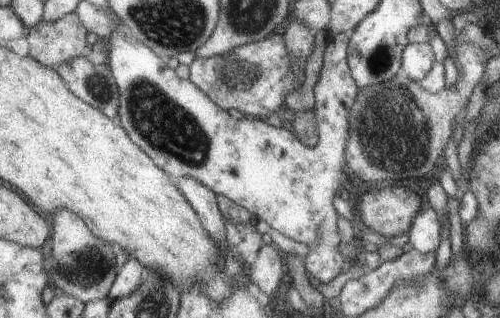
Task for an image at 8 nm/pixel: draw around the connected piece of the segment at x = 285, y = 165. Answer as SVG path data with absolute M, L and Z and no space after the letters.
M117 19L117 25L115 25L115 30L112 32L110 37L107 39L110 41L108 47L108 66L112 71L113 77L115 78L118 89L120 90L120 104L118 105L118 115L117 121L121 126L124 127L125 131L129 134L129 137L132 138L134 142L141 149L145 150L145 153L149 154L149 157L156 162L157 166L160 166L162 170L165 170L169 177L192 177L195 178L200 184L205 185L214 191L217 195L225 195L227 199L235 201L235 203L245 207L251 215L258 219L263 219L266 221L275 231L279 231L293 239L293 241L298 241L299 243L305 243L309 247L309 253L304 257L305 265L309 275L312 279L321 281L321 283L327 283L331 279L335 279L343 265L348 263L345 261L345 257L339 253L339 229L337 229L337 211L333 207L333 197L335 197L335 191L339 189L339 185L349 185L349 177L347 171L345 171L344 157L347 156L347 147L348 147L348 137L349 137L349 110L352 108L352 105L355 103L357 94L360 91L360 87L355 83L353 76L351 75L349 66L348 66L348 45L351 37L348 34L340 33L334 36L328 36L327 45L324 50L323 66L319 74L319 80L314 86L314 97L315 104L313 111L316 113L317 123L318 123L318 133L319 141L315 147L310 145L305 145L304 142L300 140L300 137L294 136L289 137L289 141L277 141L277 133L281 133L281 129L272 126L261 119L249 119L249 117L243 118L242 120L237 120L233 118L230 114L227 113L227 110L221 109L220 106L216 104L202 90L197 87L190 79L183 80L177 76L177 73L173 68L169 68L166 65L166 61L159 57L152 49L149 49L149 46L146 46L144 43L136 41L126 30L123 29L123 25L119 23Z

